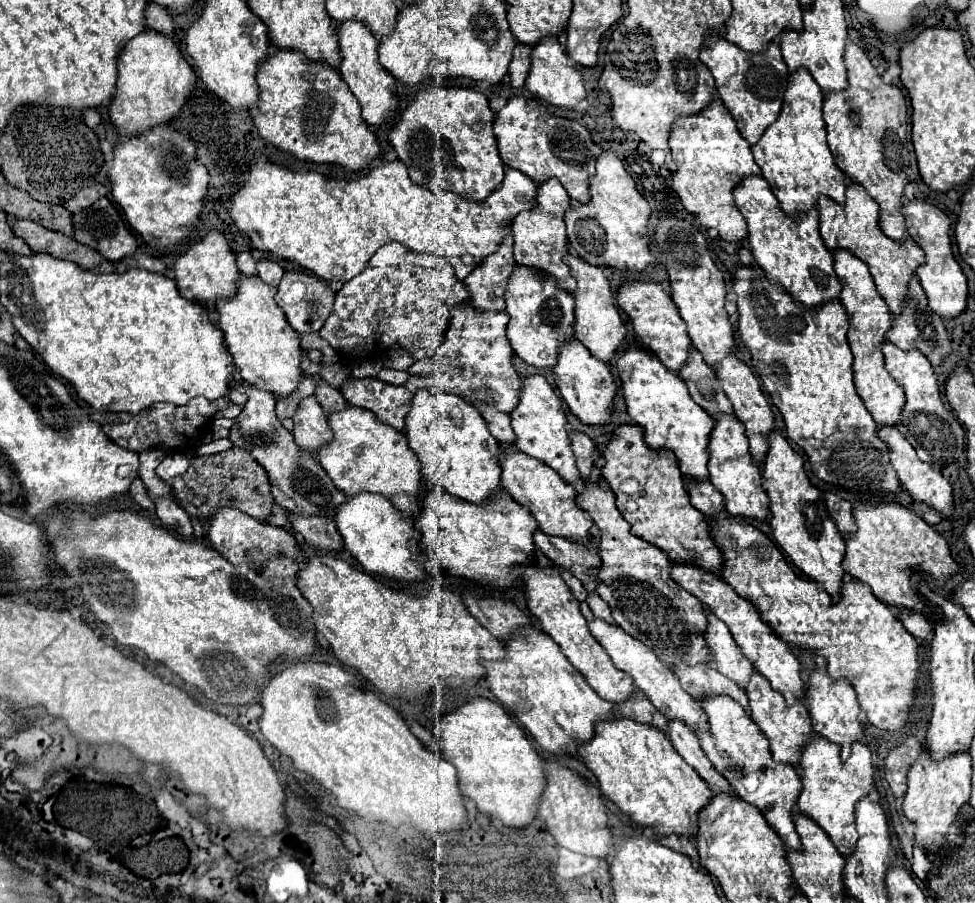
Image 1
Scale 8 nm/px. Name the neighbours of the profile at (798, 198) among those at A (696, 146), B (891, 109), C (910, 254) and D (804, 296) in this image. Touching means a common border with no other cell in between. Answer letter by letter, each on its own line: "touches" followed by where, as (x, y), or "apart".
A: touches (756, 162)
B: touches (828, 144)
C: touches (833, 199)
D: touches (778, 202)

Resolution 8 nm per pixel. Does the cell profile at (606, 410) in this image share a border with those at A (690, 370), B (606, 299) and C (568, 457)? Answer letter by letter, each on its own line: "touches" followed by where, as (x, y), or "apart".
A: apart
B: touches (589, 351)
C: touches (560, 398)

